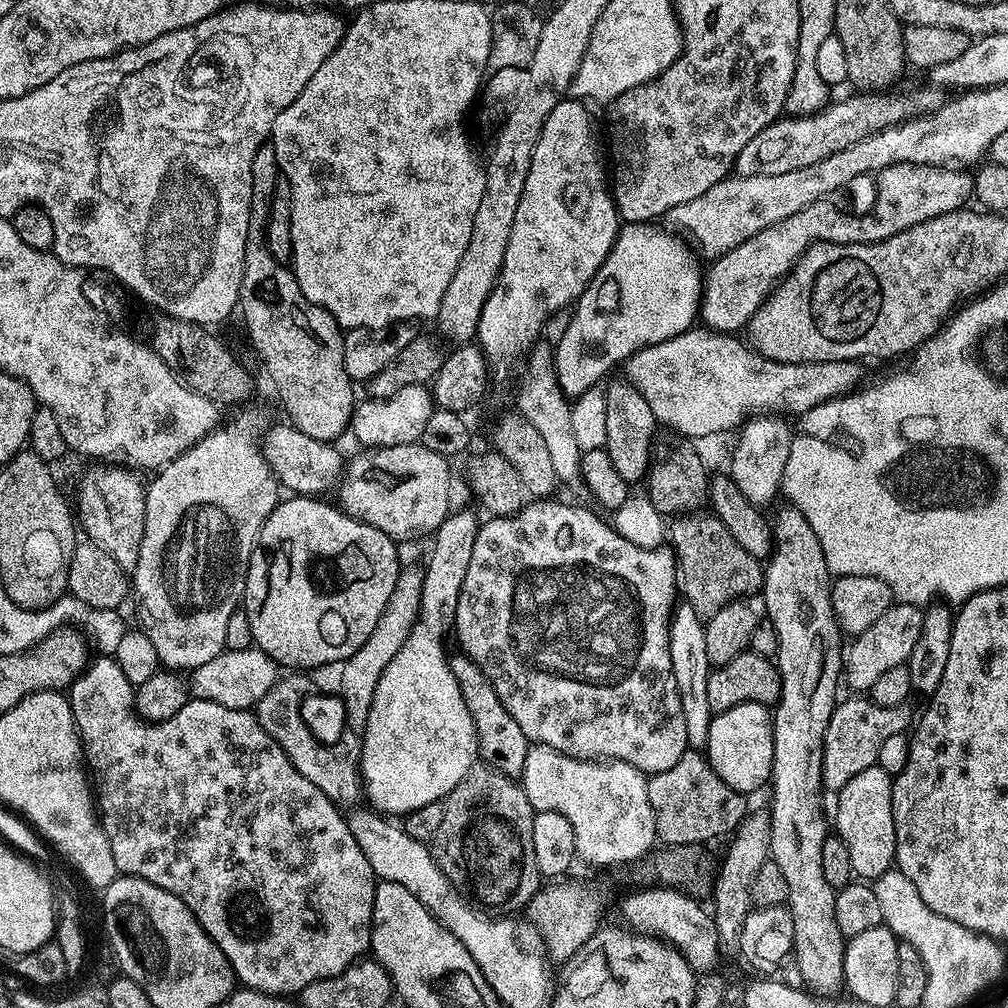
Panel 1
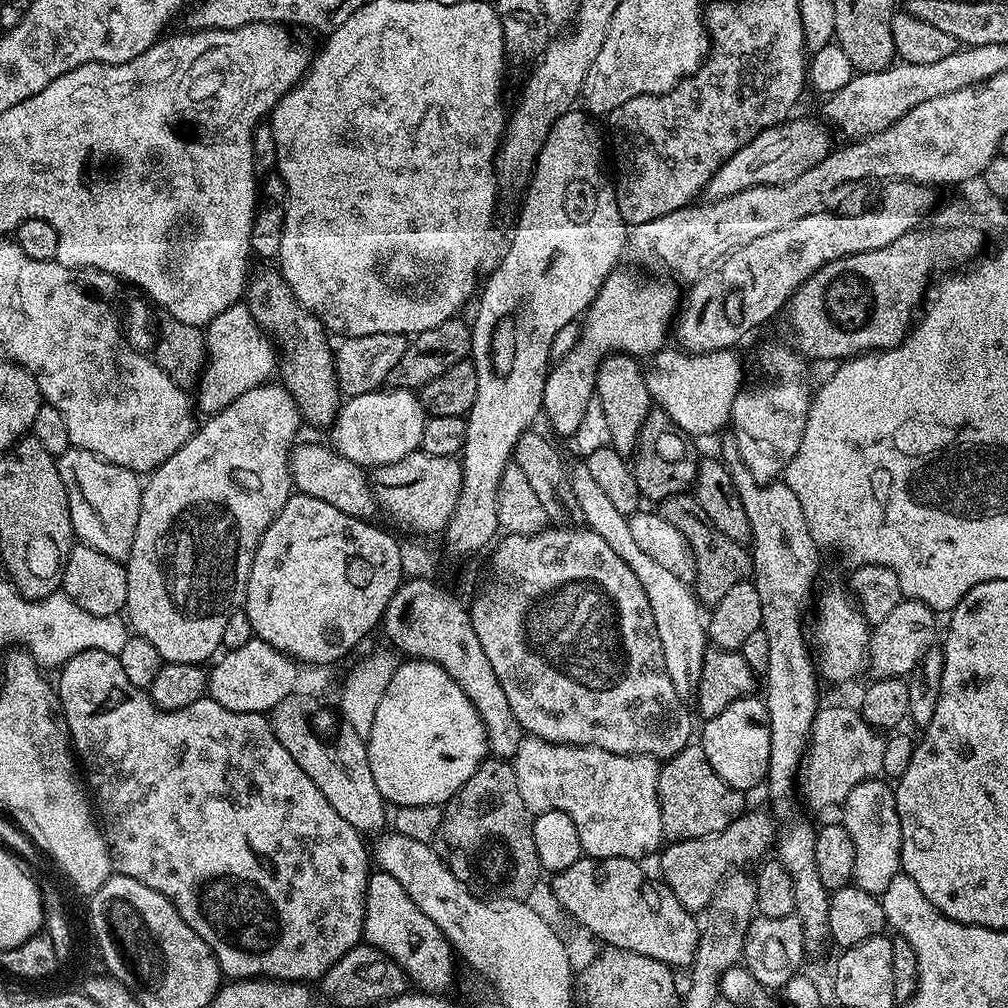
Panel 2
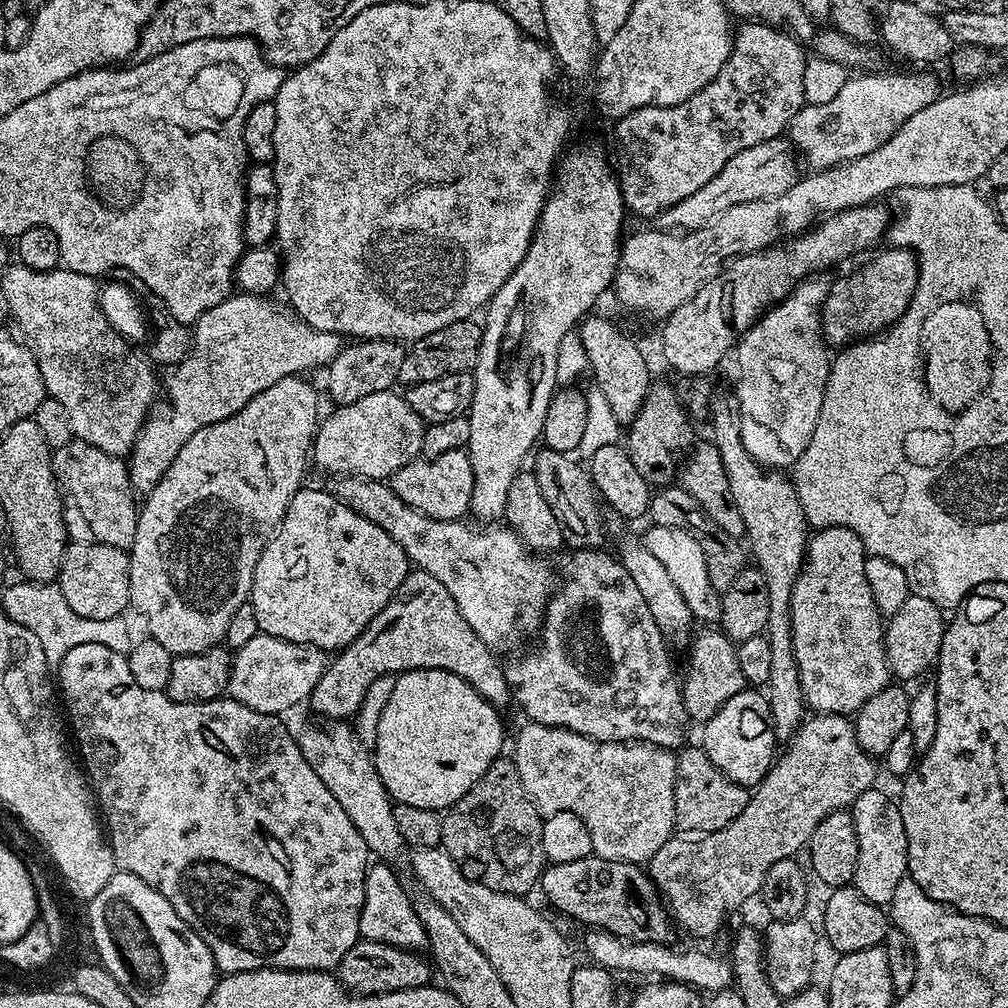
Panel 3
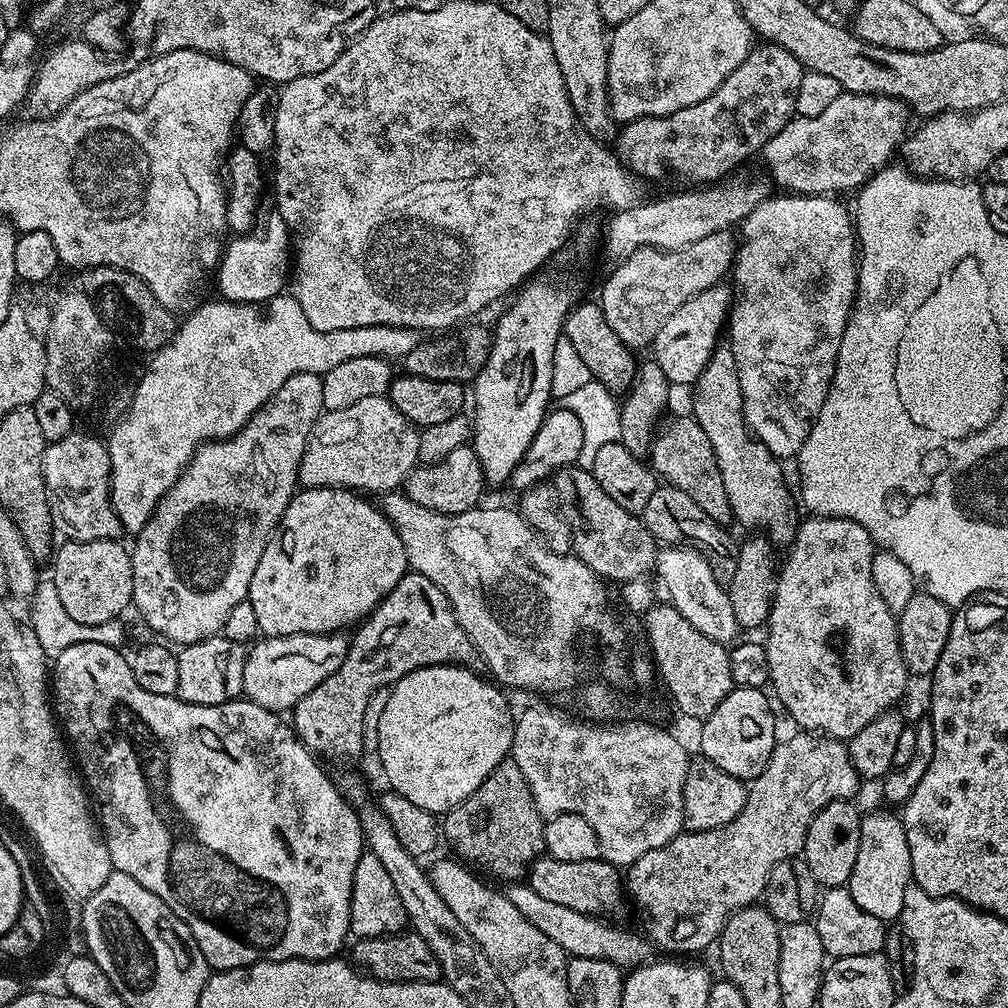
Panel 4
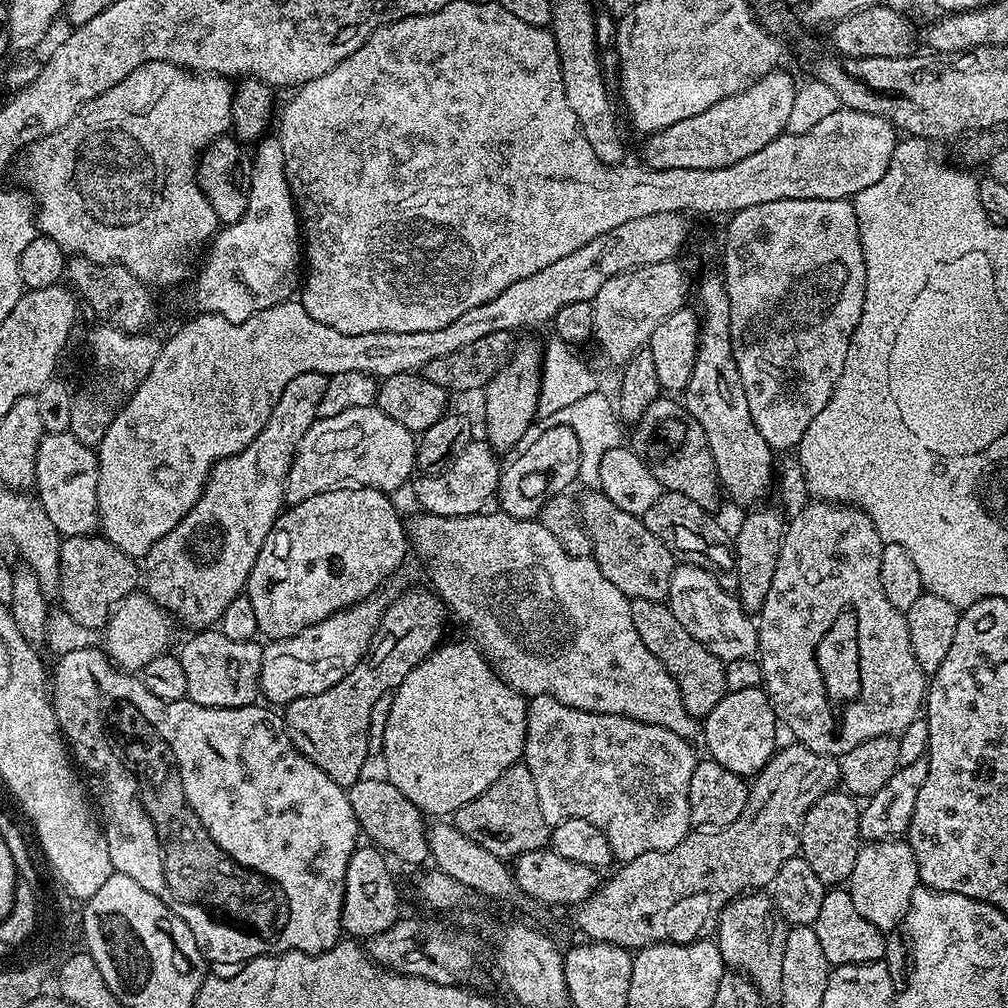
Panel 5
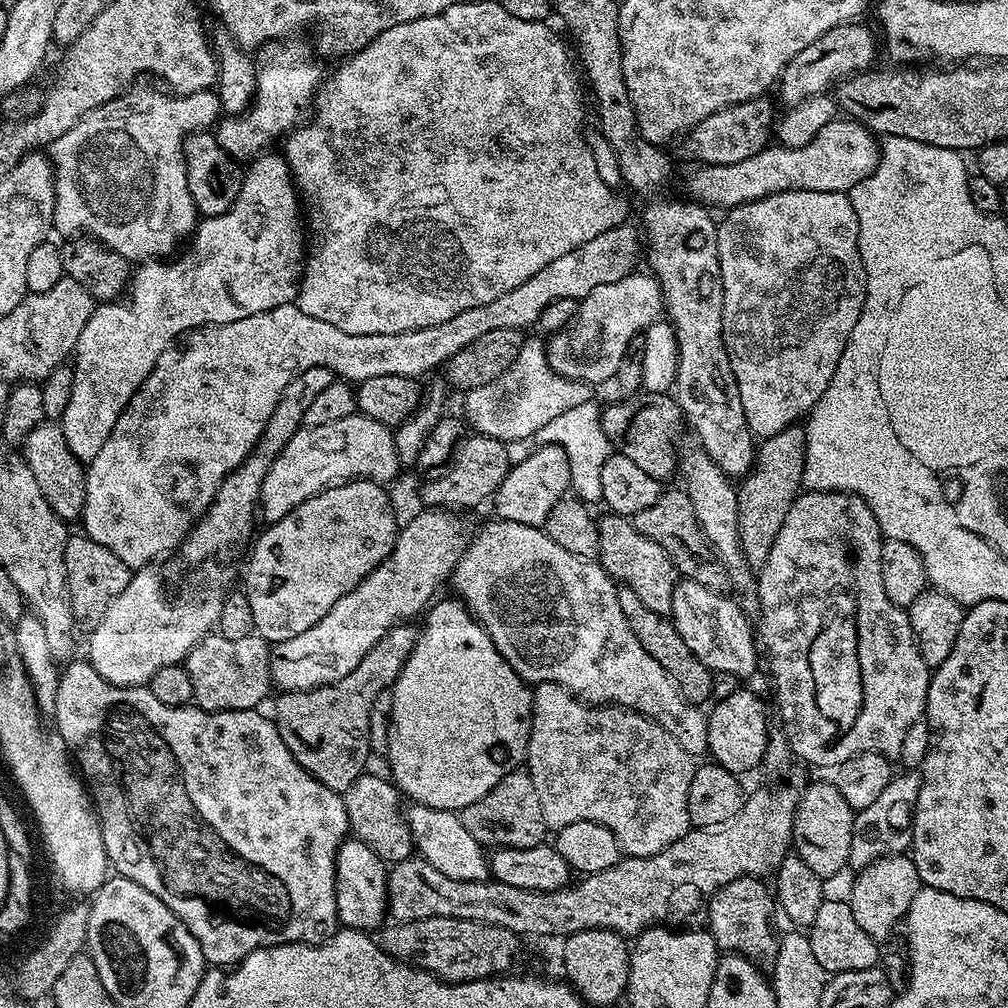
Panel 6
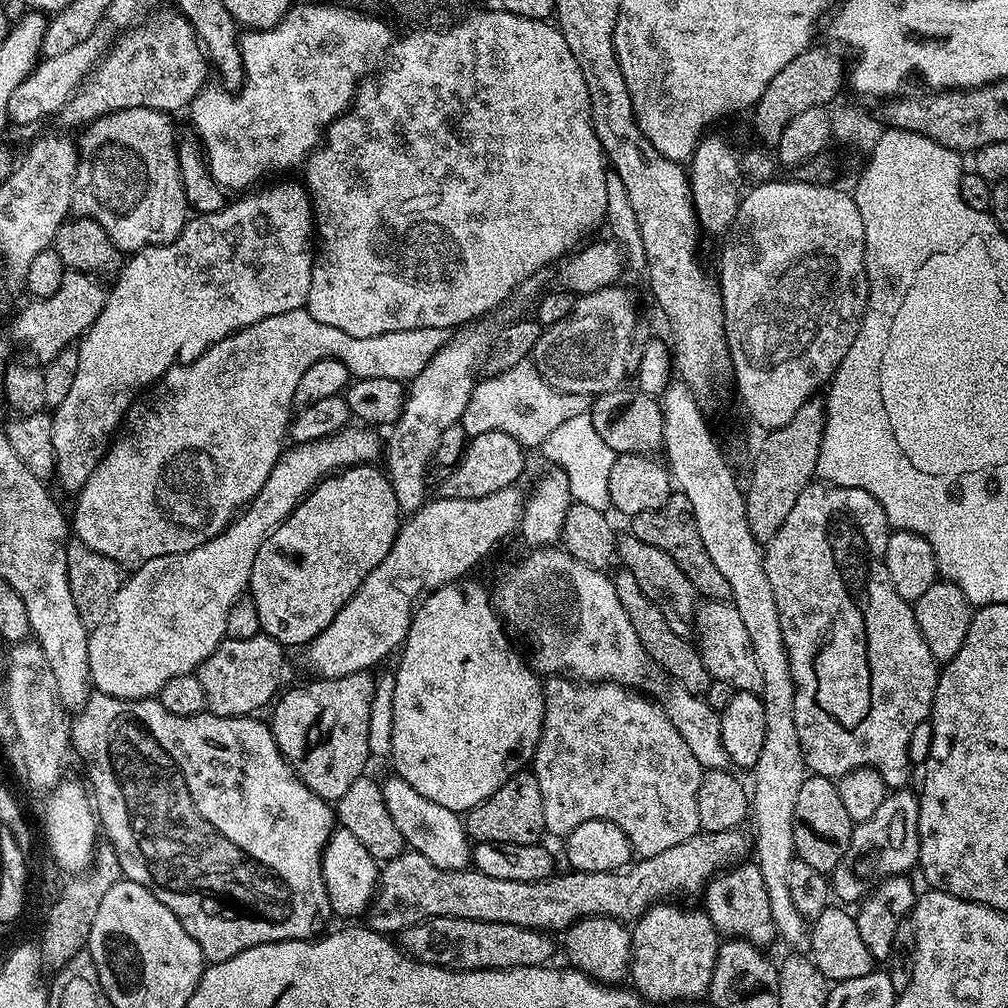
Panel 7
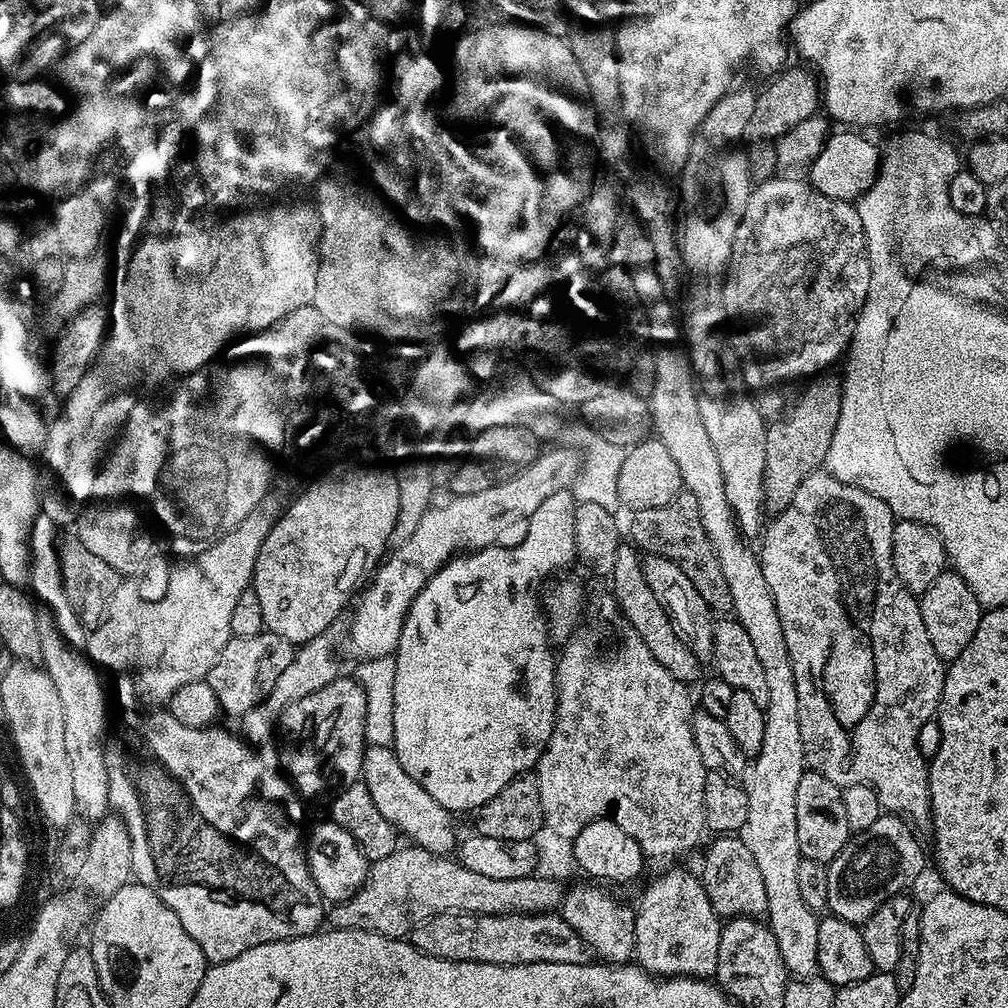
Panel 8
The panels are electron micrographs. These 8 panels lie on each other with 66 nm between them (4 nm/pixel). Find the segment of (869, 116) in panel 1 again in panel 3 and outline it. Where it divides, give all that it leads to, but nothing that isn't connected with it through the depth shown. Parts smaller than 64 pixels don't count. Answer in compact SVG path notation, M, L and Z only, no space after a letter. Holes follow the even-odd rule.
M784 138L758 142L758 146L742 150L742 154L734 154L734 158L730 158L730 162L726 162L726 166L722 166L722 170L718 170L718 174L714 174L714 178L710 178L706 186L702 186L702 190L690 194L690 198L682 198L682 202L661 212L658 217L659 227L664 230L692 232L696 228L705 228L727 208L738 206L742 202L786 194L797 175L796 168L792 165L792 156L794 157L793 145Z

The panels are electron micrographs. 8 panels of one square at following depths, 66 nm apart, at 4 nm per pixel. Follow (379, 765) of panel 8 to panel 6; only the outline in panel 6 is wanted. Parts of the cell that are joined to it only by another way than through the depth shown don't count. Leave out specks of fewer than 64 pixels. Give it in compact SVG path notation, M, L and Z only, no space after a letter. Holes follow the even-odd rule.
M413 803L407 807L405 816L410 826L413 845L421 859L430 862L436 870L448 878L459 881L484 881L491 875L491 865L483 848L466 826L462 825L456 812L442 811Z

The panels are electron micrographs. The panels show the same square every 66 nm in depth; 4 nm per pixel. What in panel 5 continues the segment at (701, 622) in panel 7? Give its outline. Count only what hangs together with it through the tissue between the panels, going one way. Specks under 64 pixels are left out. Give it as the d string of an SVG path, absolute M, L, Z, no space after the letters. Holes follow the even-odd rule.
M692 564L675 565L667 598L669 608L686 632L724 663L736 661L738 658L750 658L759 649L759 627L741 606L739 599L731 591L721 587L719 579L713 573L710 574Z

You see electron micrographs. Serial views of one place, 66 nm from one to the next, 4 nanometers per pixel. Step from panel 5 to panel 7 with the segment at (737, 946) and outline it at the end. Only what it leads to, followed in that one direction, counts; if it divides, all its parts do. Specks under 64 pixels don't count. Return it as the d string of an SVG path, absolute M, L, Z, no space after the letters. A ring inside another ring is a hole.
M741 862L725 871L717 872L703 889L703 911L707 912L712 925L721 937L734 940L749 940L757 946L768 946L778 933L774 926L774 914L770 914L770 898L766 895L766 882L762 882L762 870L754 862Z

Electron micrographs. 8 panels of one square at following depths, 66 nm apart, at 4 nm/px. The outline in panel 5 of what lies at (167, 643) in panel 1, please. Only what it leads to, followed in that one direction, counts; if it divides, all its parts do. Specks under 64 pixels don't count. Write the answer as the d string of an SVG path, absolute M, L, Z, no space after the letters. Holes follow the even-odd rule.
M320 372L298 374L298 378L294 378L290 386L286 386L286 390L282 390L278 406L274 406L270 418L262 426L254 442L250 442L246 450L220 460L212 467L212 473L204 484L204 493L200 495L198 502L194 502L186 518L182 518L182 522L178 522L178 526L174 526L170 534L158 538L148 555L143 557L142 576L143 579L144 576L148 579L147 595L169 617L189 624L192 630L207 629L215 625L226 606L230 606L230 602L234 602L234 598L245 591L250 570L285 507L284 485L288 483L288 468L296 457L306 430L310 430L310 426L318 419L316 407L318 402L322 402L322 394L326 394L327 385L328 377Z

